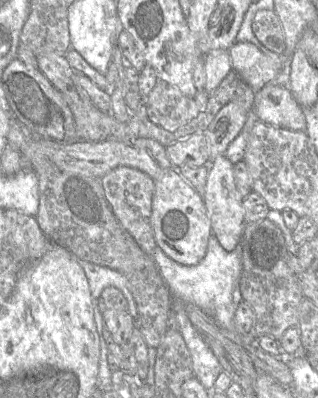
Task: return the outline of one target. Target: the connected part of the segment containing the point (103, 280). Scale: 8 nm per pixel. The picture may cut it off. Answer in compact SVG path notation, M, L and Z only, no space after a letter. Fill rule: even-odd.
M80 261L88 280L91 296L95 301L101 296L102 291L109 286L119 289L124 295L128 304L128 313L135 320L137 318L137 305L127 286L125 277L116 270L108 267L93 264L87 261Z

